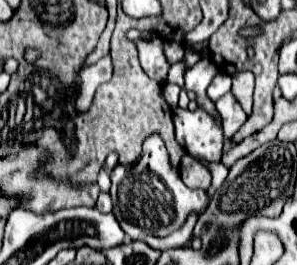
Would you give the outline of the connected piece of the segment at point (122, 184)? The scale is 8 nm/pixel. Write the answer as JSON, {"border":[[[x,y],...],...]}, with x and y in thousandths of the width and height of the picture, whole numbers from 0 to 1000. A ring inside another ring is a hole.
{"border":[[[515,509],[481,540],[481,577],[455,615],[394,623],[374,645],[374,751],[380,811],[441,902],[488,902],[495,887],[562,894],[609,864],[643,804],[677,811],[710,758],[690,713],[623,706],[603,645],[576,630],[556,540],[535,509]]]}

